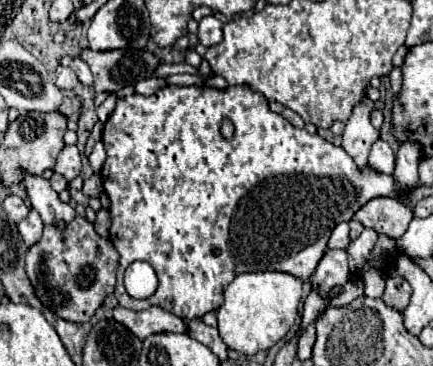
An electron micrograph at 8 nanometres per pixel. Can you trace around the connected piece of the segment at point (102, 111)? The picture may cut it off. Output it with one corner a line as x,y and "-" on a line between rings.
110,94
100,108
97,108
97,116
99,121
105,123
108,120
115,108
116,100
117,96
115,94

